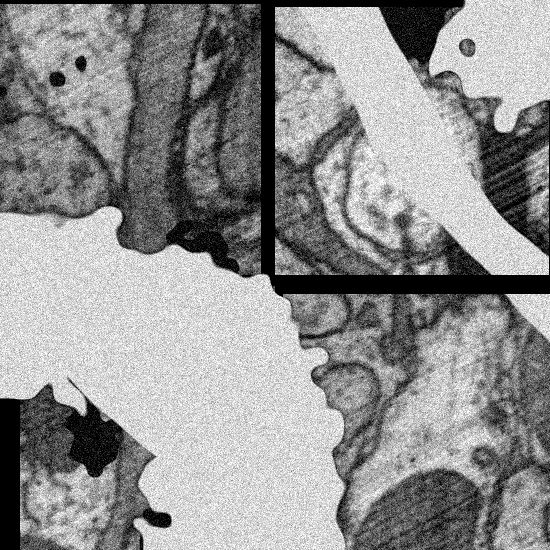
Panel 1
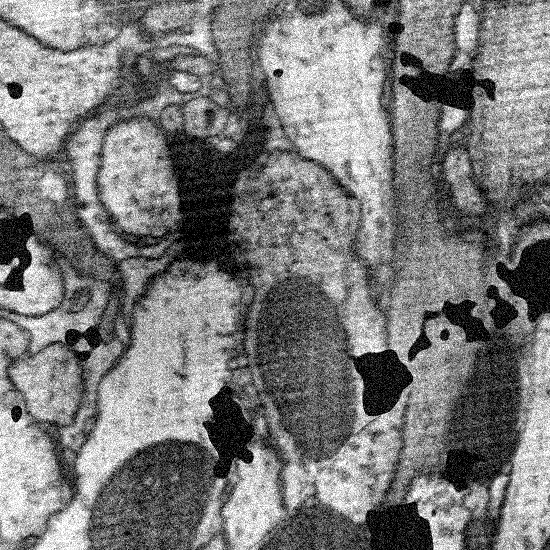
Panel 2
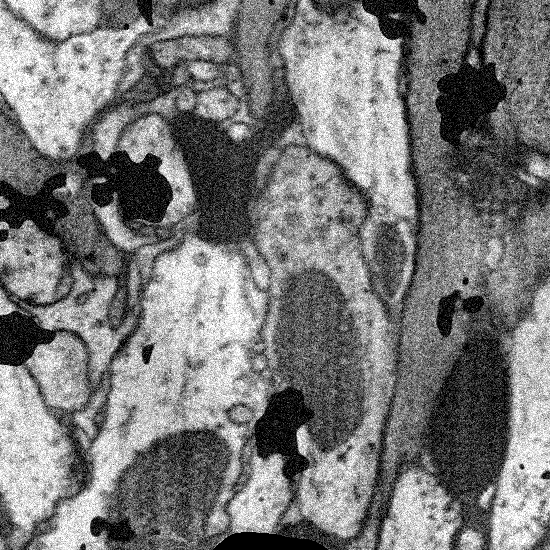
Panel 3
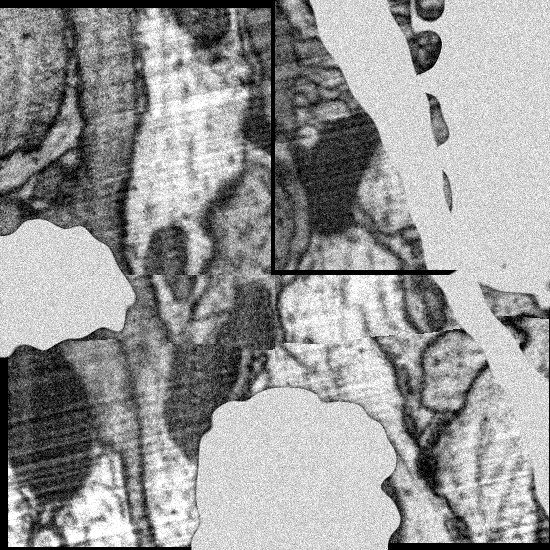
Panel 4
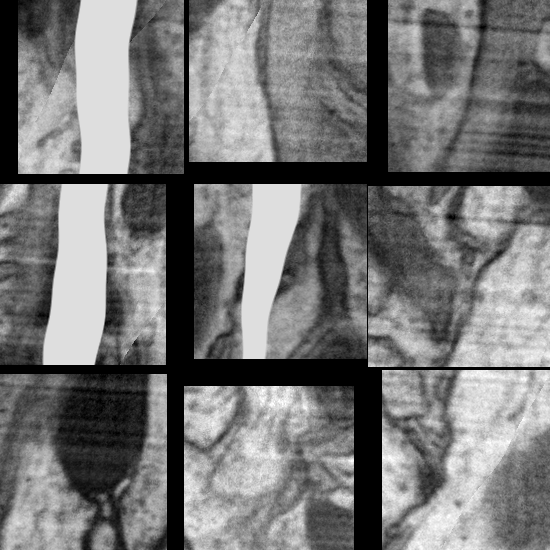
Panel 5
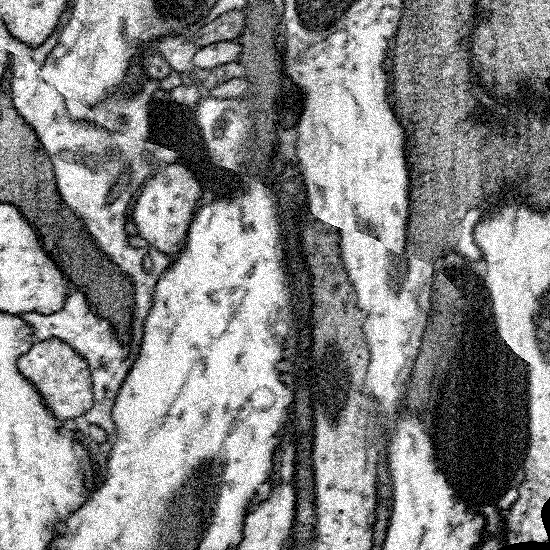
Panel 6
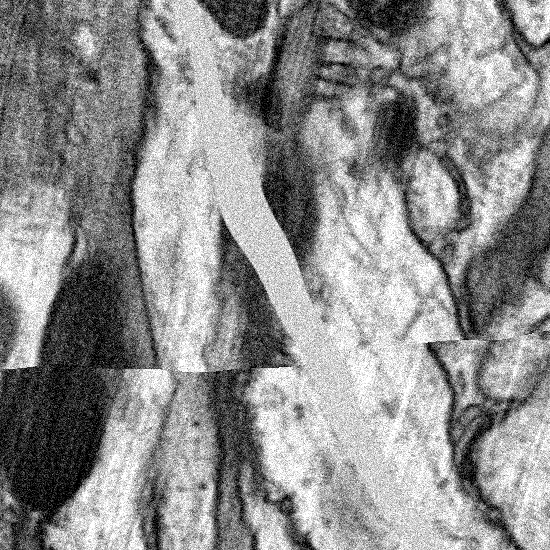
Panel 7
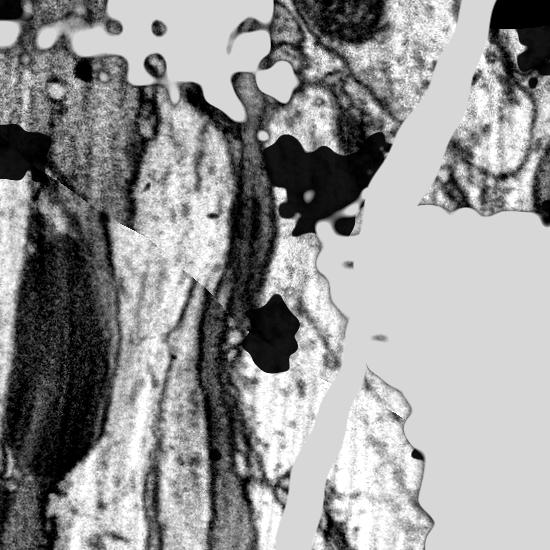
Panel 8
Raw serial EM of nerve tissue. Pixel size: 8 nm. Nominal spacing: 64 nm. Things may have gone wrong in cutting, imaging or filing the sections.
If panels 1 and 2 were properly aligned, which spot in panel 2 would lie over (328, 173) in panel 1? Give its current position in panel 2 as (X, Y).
(79, 147)

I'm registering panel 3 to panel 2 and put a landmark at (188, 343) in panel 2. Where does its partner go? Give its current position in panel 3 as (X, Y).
(202, 331)

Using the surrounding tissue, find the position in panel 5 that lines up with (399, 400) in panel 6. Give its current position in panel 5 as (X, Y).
(33, 389)

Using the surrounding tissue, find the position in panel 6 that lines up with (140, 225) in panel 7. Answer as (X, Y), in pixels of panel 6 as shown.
(399, 211)

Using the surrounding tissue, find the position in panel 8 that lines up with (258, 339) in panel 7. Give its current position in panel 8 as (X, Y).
(221, 319)

